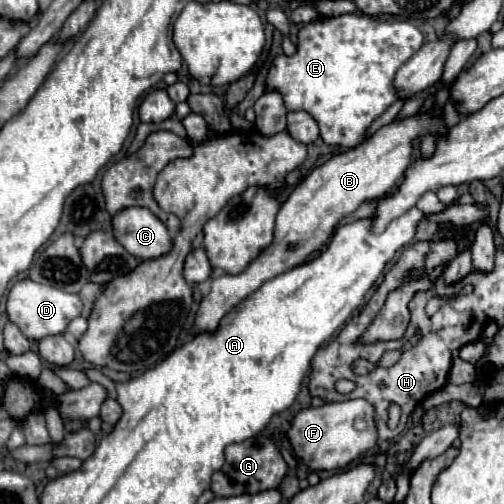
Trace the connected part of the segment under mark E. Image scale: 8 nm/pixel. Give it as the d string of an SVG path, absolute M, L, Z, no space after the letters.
M362 13L316 19L300 29L296 55L272 61L266 91L278 91L288 111L310 113L328 145L352 149L364 141L370 123L396 101L392 79L422 43L422 33L405 19L372 19Z

